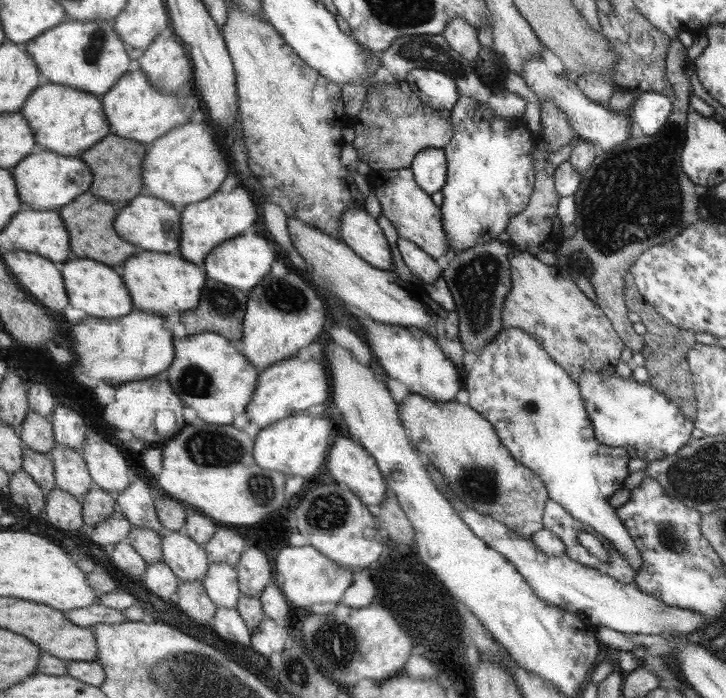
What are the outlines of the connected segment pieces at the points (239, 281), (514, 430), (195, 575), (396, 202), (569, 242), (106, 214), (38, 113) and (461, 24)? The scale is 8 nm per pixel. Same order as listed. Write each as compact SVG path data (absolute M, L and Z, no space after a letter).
M262 233L260 236L258 234L244 234L234 240L228 239L212 249L203 262L207 278L234 286L234 288L240 288L240 290L250 290L267 276L270 272L270 264L274 260L278 260L274 248L276 248L276 244L268 242Z
M503 328L495 336L495 339L486 346L483 346L476 352L476 355L477 358L474 360L474 364L472 364L472 370L465 375L465 389L468 390L468 396L470 396L467 405L479 411L484 418L489 419L492 426L495 427L496 434L499 435L500 442L507 447L510 453L520 463L523 463L524 466L531 467L539 475L546 484L548 492L550 492L550 500L560 503L560 506L563 506L574 518L588 523L596 534L603 534L605 536L605 543L614 545L614 548L617 548L627 558L626 562L628 562L628 566L632 566L635 572L638 572L640 566L644 566L644 560L641 557L639 547L635 545L635 539L628 534L628 529L624 526L624 523L620 522L618 510L608 504L608 498L623 488L624 480L630 475L628 461L631 457L625 448L608 447L595 438L594 423L591 421L584 398L580 398L581 390L578 390L578 384L574 382L572 374L565 371L564 367L560 367L555 362L548 350L541 345L541 342L534 335L528 334L528 331L522 330L521 328Z
M170 532L161 537L163 560L180 582L202 581L208 571L205 548L184 532Z
M403 168L398 170L372 170L367 176L367 182L373 185L373 191L381 204L383 214L400 238L416 243L436 260L451 255L451 246L447 242L447 232L444 231L442 211L436 206L427 191L415 182L414 172Z
M678 38L671 42L670 52L667 53L667 77L668 82L674 87L674 97L677 99L675 111L668 118L666 127L655 135L648 136L643 133L639 138L633 135L624 141L623 144L600 152L599 156L592 163L590 169L582 175L578 190L573 194L576 199L577 219L573 225L576 227L576 234L569 238L563 238L556 252L557 255L570 256L576 251L582 251L590 260L593 271L589 280L597 294L597 302L603 309L603 313L611 319L616 334L624 341L624 346L630 350L640 352L645 345L644 337L632 328L632 322L628 319L628 307L625 302L623 276L629 272L634 263L639 260L640 255L654 245L672 240L680 235L688 226L698 221L705 221L698 214L698 198L705 196L707 187L697 185L688 178L683 170L683 152L685 138L688 130L688 114L691 112L690 99L692 86L687 75L687 65L692 64L687 60L687 47L682 45Z
M86 192L79 195L80 198L76 197L70 205L64 205L56 210L60 219L64 220L64 227L70 235L71 252L75 258L92 259L119 268L128 257L140 252L138 246L126 242L116 234L115 220L118 216L118 208L94 194Z
M43 83L19 112L28 120L28 127L34 131L37 148L64 157L79 157L111 133L111 124L104 115L101 96L68 86Z
M456 17L449 21L442 36L458 54L463 55L466 60L474 61L481 53L476 33L478 30L462 18Z

